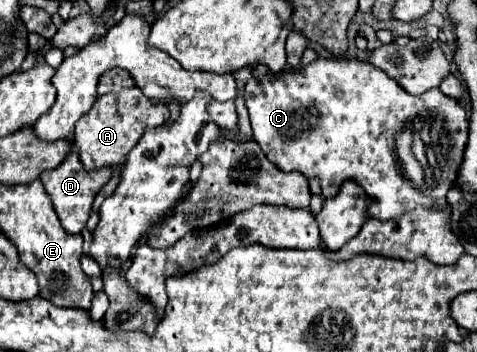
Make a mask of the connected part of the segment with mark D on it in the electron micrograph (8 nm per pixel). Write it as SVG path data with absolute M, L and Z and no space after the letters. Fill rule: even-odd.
M71 151L57 169L41 173L39 179L41 179L45 191L49 193L51 201L53 201L55 213L59 215L59 221L61 221L63 229L67 233L81 233L81 229L85 227L85 223L87 223L87 219L91 215L91 205L93 205L95 195L111 179L111 169L103 167L103 169L97 169L97 171L85 171L81 167L79 155L75 151Z

